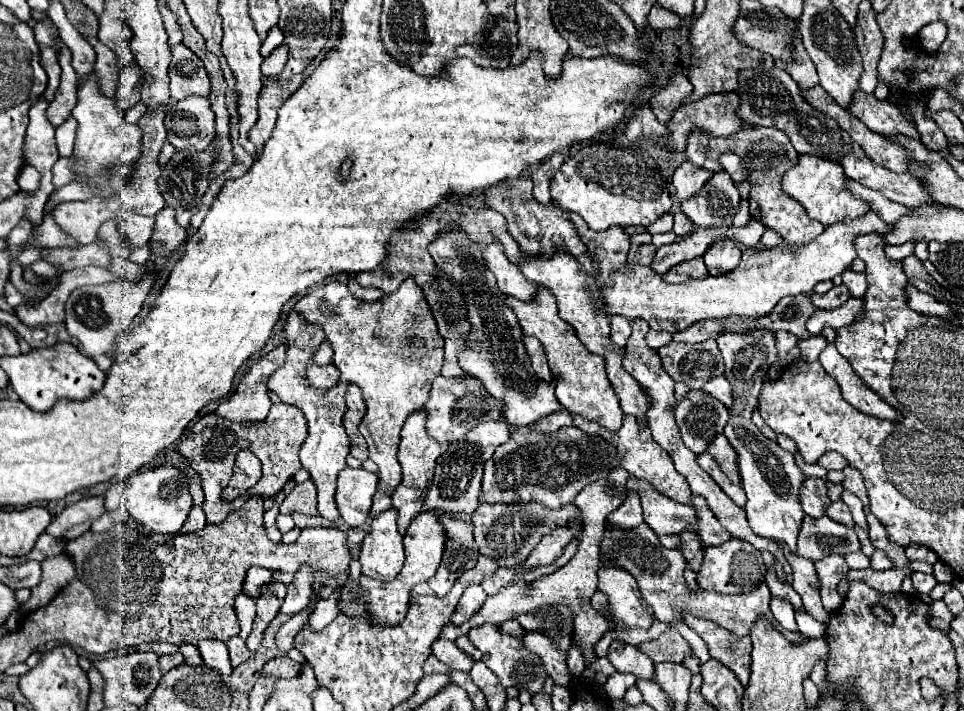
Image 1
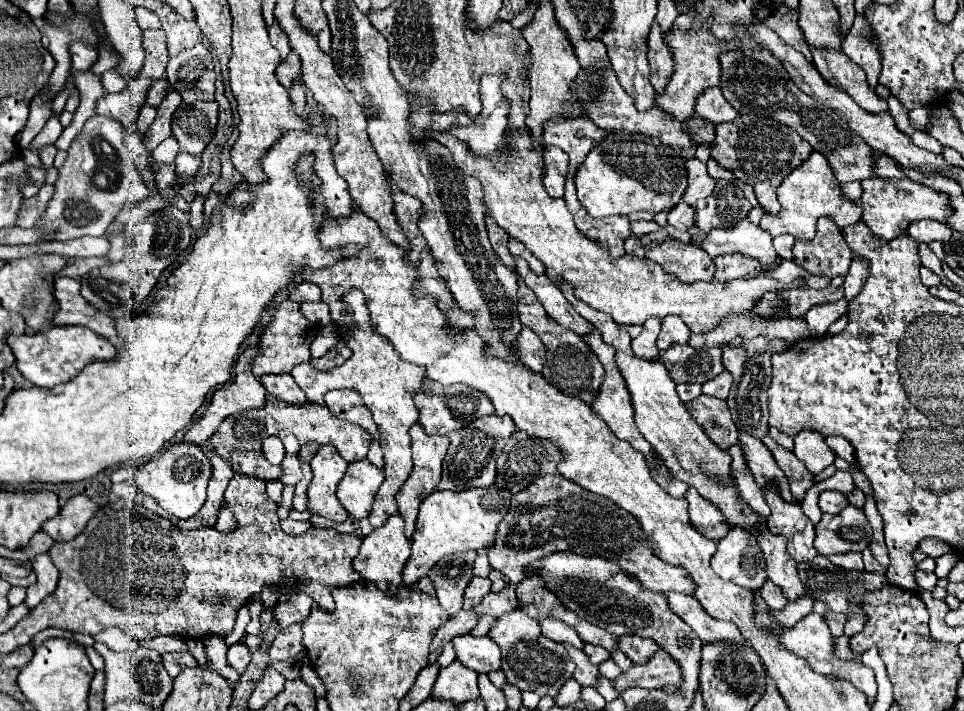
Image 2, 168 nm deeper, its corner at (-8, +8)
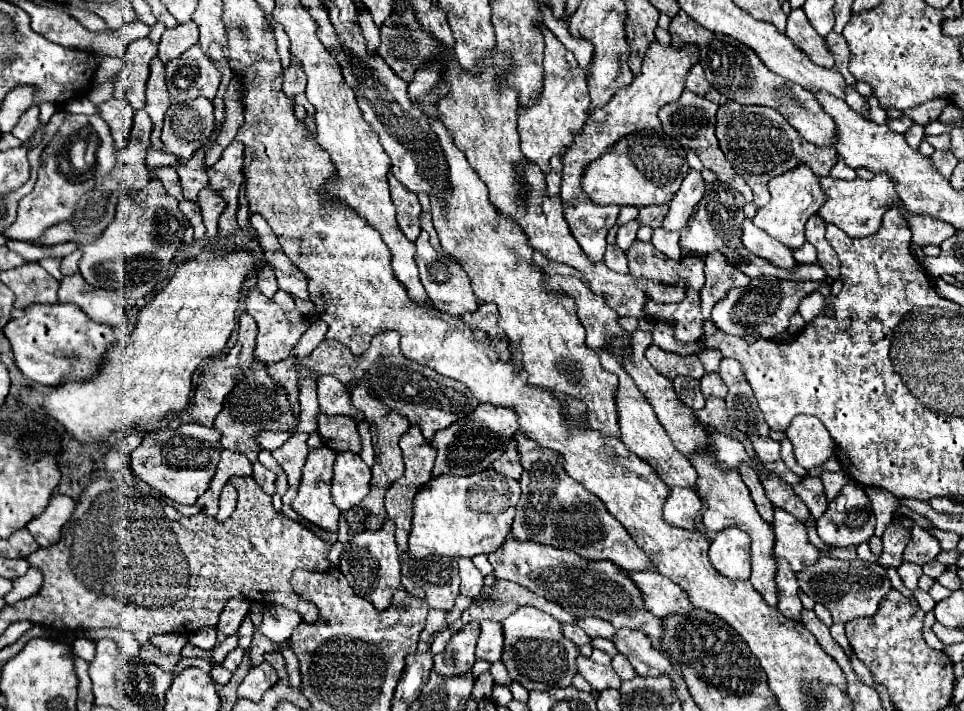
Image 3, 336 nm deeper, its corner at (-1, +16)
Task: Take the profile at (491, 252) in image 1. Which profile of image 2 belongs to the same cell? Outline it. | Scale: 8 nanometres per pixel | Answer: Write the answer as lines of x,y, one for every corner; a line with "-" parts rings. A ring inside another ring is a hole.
515,258
515,262
517,262
517,266
515,266
517,274
519,274
519,276
525,280
525,284
537,294
537,298
539,298
541,304
543,304
543,308
547,310
547,314
549,314
555,322
563,324
565,328
575,330
579,336
589,336
589,334
591,334
593,324
587,322
587,320
583,320
583,318
573,310
573,306
567,302
567,298
563,296
563,292
561,292
555,284
551,284
551,280
549,280
545,274
535,274
535,272
531,272
529,264
527,264
523,258

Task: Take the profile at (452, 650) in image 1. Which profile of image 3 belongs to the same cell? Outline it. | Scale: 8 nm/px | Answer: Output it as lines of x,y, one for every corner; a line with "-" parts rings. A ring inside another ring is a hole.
484,620
480,622
480,636
476,646
476,658
486,662
496,662
502,656
504,636
502,636
502,624

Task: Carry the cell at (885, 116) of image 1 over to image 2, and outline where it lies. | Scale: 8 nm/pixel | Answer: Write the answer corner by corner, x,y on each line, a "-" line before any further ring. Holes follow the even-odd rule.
809,48
813,54
813,64
819,70
819,74
839,88
843,88
855,102
859,102
861,108
867,108
867,112
885,112
887,102
881,100
871,88
867,88
863,70
853,64
843,52
833,48

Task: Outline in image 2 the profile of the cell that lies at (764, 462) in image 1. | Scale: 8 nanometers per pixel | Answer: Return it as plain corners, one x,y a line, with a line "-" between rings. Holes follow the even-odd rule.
767,488
763,492
773,512
767,520
769,532
787,538
787,552
795,562
811,562
817,556
817,550
813,546
815,526
811,524
811,520
803,516
799,504
789,504
781,500
775,488

